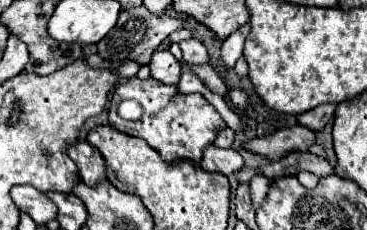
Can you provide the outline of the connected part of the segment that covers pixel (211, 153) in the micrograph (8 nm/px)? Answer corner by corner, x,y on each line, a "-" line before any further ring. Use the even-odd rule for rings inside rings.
208,146
206,154
202,156
200,166
206,172
220,172
224,176
230,176
230,174
236,174
238,170
242,170
244,162
242,162
242,156
232,148
222,150
222,148
216,148
216,146

